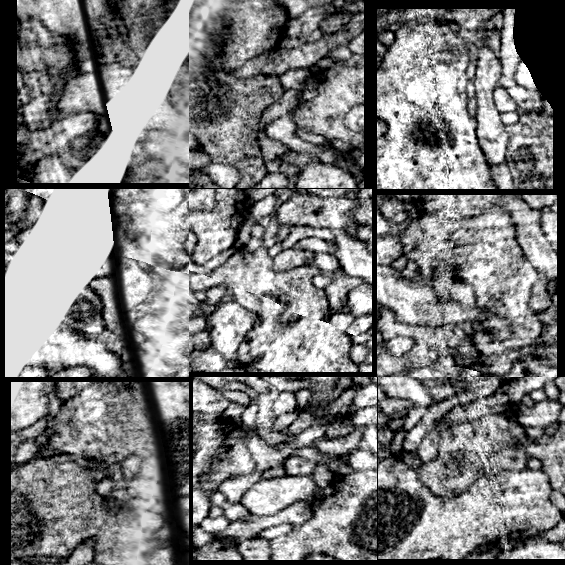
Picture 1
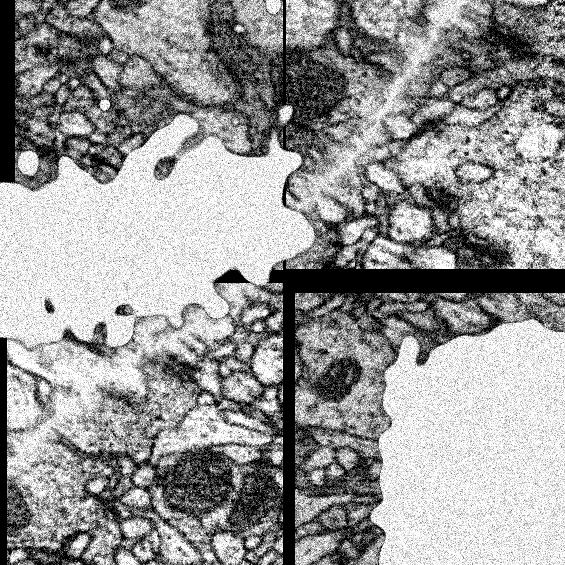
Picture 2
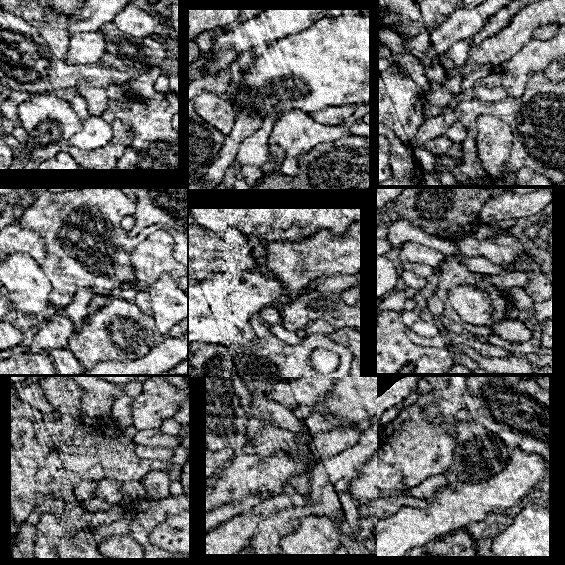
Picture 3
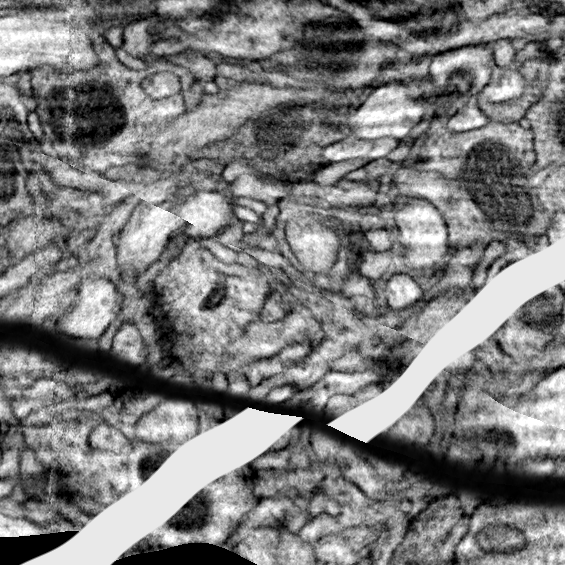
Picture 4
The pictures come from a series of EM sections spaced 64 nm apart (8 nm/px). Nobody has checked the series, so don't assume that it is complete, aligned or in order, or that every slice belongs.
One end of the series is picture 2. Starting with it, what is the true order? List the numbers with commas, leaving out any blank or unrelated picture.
2, 1, 4, 3

